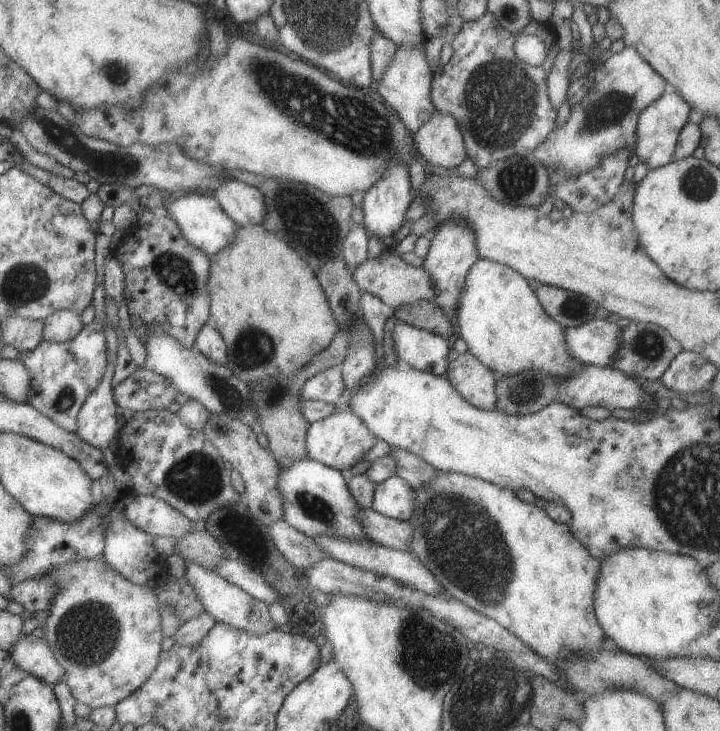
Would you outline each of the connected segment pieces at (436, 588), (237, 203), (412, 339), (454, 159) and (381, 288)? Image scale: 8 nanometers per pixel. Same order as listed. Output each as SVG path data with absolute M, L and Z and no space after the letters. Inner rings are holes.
M327 534L315 536L312 540L317 548L321 548L332 559L355 566L359 570L369 570L373 574L387 576L387 578L391 578L391 580L395 580L395 582L399 582L399 584L403 584L407 588L419 590L423 594L437 596L437 594L443 594L444 592L436 578L429 572L429 569L426 569L411 551L393 550L368 540L355 540L355 542L353 540L345 540L345 538L339 540L339 538L327 536Z
M228 178L216 186L211 194L221 210L239 227L259 225L267 214L259 189L241 181Z
M399 321L395 322L391 334L399 360L419 372L445 376L447 365L454 354L445 337Z
M433 112L427 122L413 135L415 151L433 170L449 173L466 157L464 142L457 122L450 114Z
M385 250L377 258L361 262L350 272L353 282L359 286L361 293L369 292L369 294L377 296L381 302L389 305L392 309L401 308L405 304L413 304L417 300L428 300L433 303L433 298L435 298L431 278L423 270L423 267L410 266L401 258L401 255L393 254L389 250Z

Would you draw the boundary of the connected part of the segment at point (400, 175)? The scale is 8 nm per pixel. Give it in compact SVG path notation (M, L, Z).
M389 160L383 176L373 184L367 192L364 192L362 201L363 222L362 227L367 232L368 238L379 239L385 242L386 246L391 246L393 233L401 228L405 212L411 204L413 198L411 185L409 185L409 175L407 168L399 160Z

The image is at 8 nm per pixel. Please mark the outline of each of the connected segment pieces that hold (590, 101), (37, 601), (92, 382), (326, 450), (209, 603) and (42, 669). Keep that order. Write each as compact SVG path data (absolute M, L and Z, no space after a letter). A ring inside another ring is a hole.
M627 45L620 52L612 53L597 69L594 83L581 102L570 106L565 124L553 127L549 140L545 139L532 150L534 160L546 169L561 168L565 176L577 176L595 168L601 156L615 154L617 150L633 153L639 113L655 102L667 86L666 80L637 54L635 48Z
M49 578L27 579L10 585L9 602L19 604L23 610L36 615L41 610L49 610L53 596L57 594L57 586Z
M93 319L67 342L41 341L33 350L19 351L18 361L29 372L27 404L70 433L77 432L77 413L85 398L102 379L105 370L103 324Z
M333 412L326 419L310 422L305 436L307 457L338 471L352 468L363 460L376 443L377 438L353 412Z
M185 560L184 563L185 580L191 584L197 600L203 606L203 611L212 616L216 623L227 624L231 628L237 628L241 632L249 632L249 634L255 634L255 636L263 636L265 632L271 632L278 627L269 616L268 605L264 602L255 600L238 586L229 584L214 572L201 568L195 562Z
M21 635L9 652L15 667L39 678L50 687L64 680L65 672L53 658L53 652L42 638Z

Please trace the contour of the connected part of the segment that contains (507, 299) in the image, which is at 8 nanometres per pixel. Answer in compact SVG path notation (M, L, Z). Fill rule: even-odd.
M477 259L465 275L457 308L457 334L483 366L498 376L523 370L540 370L553 378L569 378L571 366L579 364L569 356L563 327L549 318L527 279L508 266Z

